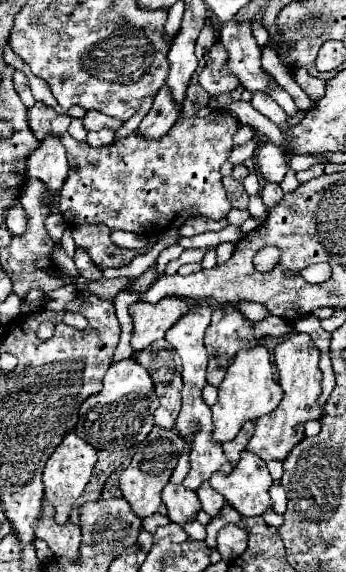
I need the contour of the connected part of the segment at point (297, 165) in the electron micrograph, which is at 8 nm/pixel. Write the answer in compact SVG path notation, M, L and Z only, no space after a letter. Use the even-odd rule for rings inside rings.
M291 155L291 159L289 159L289 167L293 171L303 171L317 163L329 163L329 161L323 155Z

